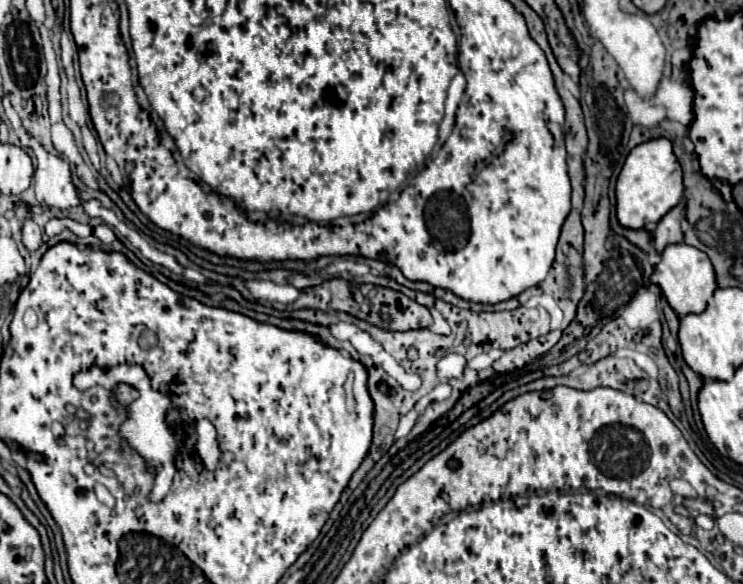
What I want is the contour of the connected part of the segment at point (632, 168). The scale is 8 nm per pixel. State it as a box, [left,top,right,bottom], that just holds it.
[617,138,683,230]

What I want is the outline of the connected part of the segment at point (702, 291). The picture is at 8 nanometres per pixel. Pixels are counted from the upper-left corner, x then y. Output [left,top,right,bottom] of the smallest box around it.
[651,244,717,318]

